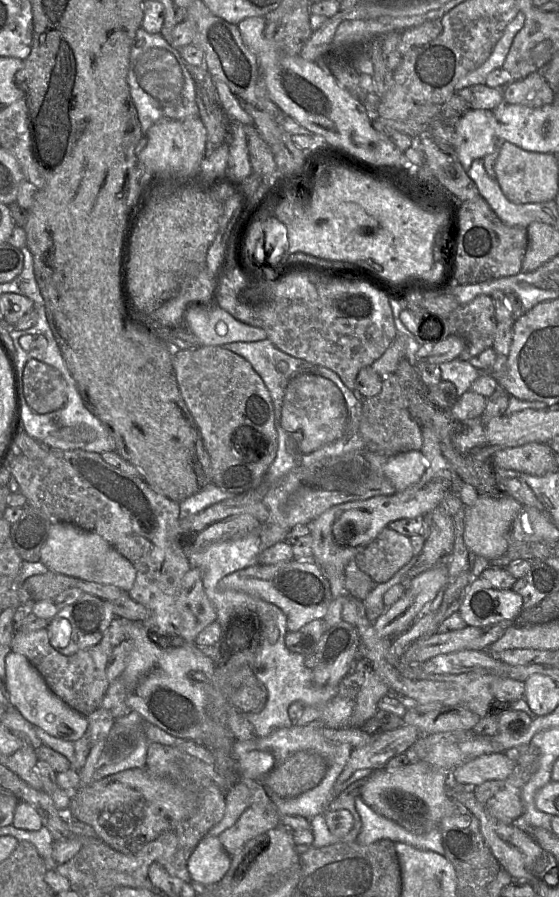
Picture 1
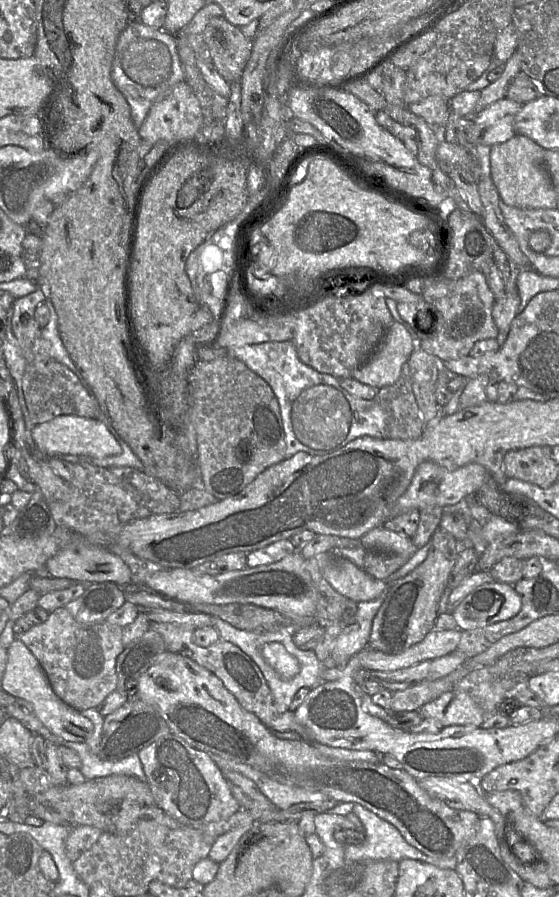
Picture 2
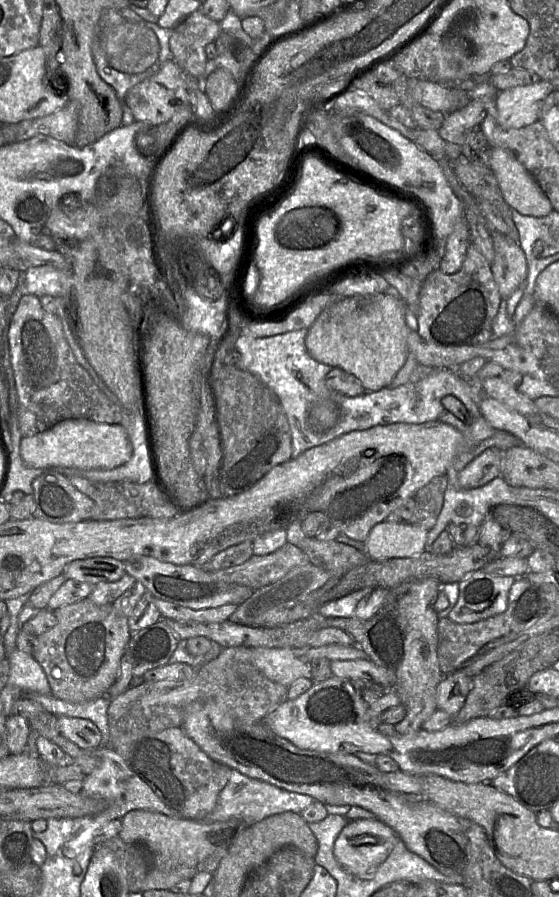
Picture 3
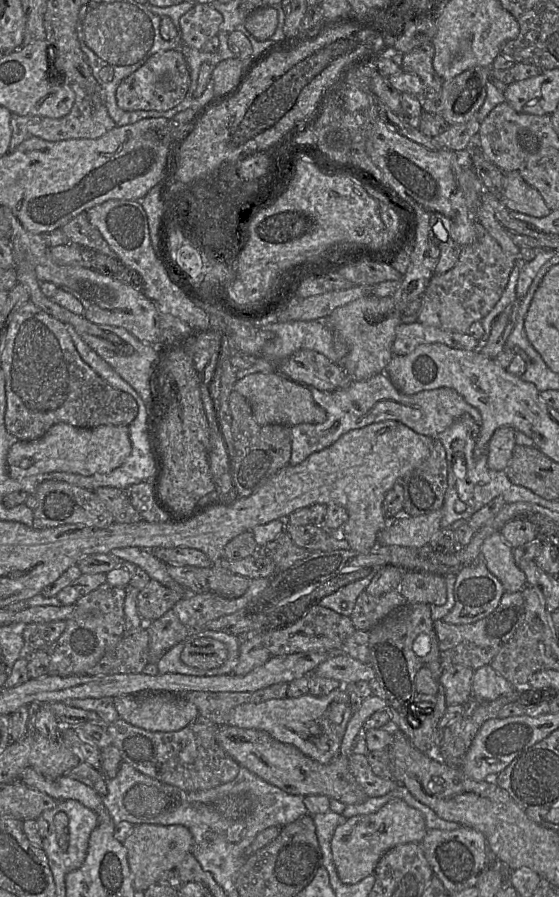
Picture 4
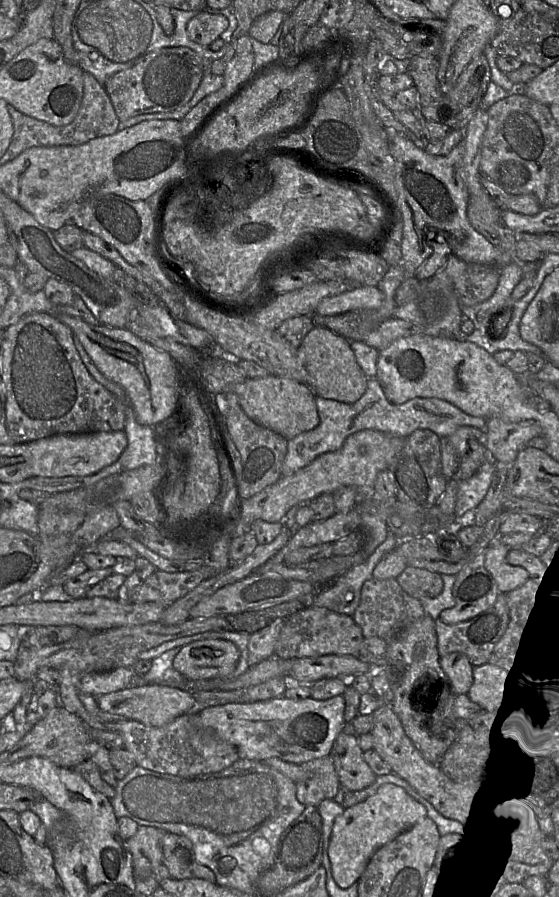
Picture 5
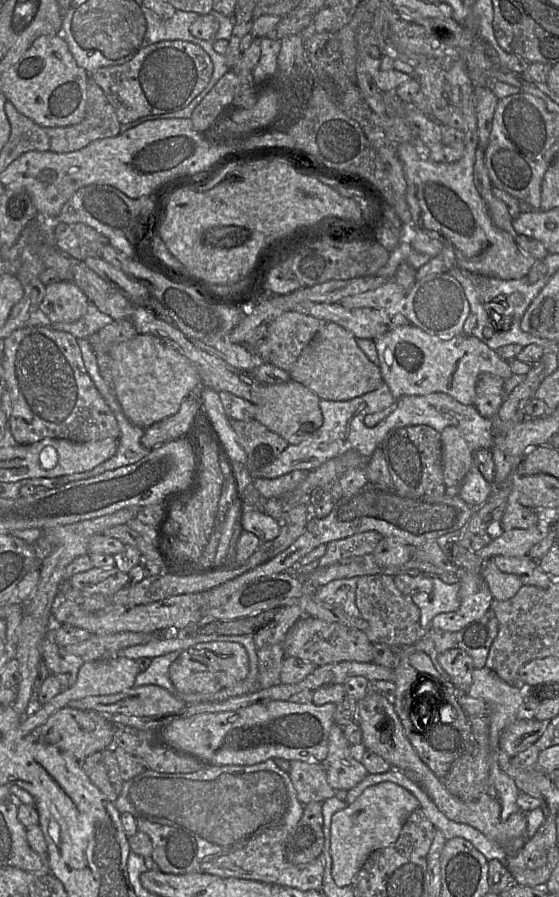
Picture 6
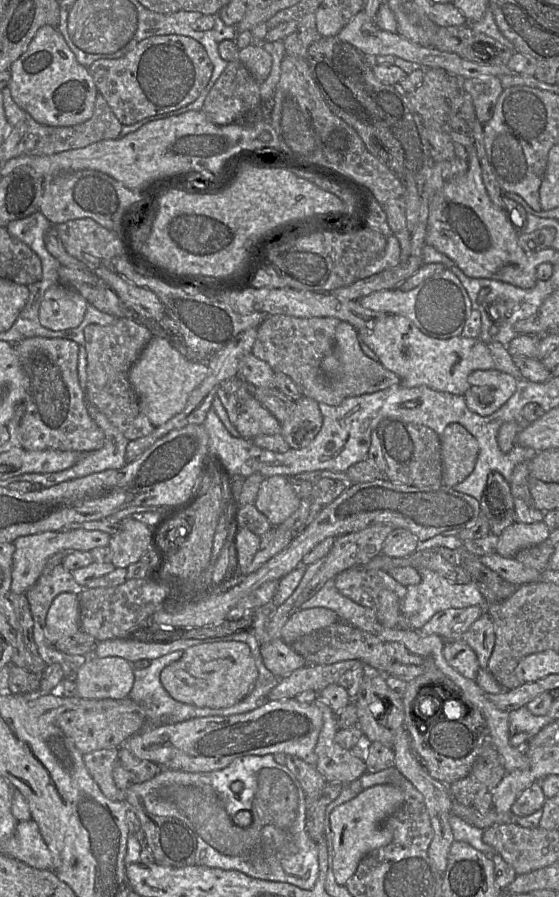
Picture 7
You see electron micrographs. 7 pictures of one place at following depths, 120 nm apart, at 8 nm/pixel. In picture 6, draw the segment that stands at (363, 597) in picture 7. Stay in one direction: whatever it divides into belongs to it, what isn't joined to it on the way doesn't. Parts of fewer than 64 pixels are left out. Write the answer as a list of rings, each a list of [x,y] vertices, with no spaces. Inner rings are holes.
[[[373,574],[358,577],[356,606],[361,617],[369,624],[364,632],[373,644],[385,643],[402,647],[416,643],[427,635],[426,630],[420,625],[420,609],[410,595],[396,587],[394,576]]]

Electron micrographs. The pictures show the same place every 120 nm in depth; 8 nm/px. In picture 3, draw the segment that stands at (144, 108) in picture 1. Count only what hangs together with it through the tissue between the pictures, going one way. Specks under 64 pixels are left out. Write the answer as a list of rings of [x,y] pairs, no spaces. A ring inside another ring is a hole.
[[[131,6],[106,10],[102,14],[98,33],[93,40],[92,54],[98,74],[114,89],[121,102],[123,126],[135,121],[130,108],[125,103],[127,92],[155,74],[167,60],[172,59],[169,46],[171,31],[172,29],[162,28],[155,22],[141,18]]]

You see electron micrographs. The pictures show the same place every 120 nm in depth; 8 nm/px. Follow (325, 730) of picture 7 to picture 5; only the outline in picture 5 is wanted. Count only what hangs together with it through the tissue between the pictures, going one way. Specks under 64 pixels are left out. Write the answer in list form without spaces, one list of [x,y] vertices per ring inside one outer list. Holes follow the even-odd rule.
[[[342,730],[336,738],[335,745],[345,748],[343,755],[330,755],[340,787],[345,792],[360,791],[374,783],[377,776],[363,758],[364,752],[358,744],[358,736],[348,735]]]

